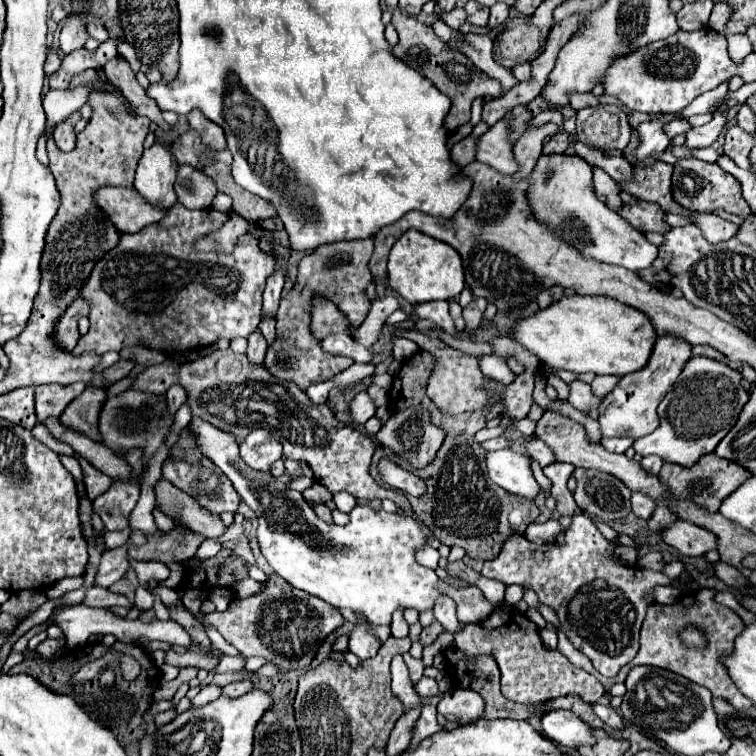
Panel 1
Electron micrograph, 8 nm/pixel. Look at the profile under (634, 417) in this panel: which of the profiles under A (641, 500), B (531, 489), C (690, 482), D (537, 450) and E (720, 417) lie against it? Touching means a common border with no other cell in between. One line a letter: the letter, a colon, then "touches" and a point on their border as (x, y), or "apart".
A: apart
B: apart
C: apart
D: apart
E: touches (663, 398)

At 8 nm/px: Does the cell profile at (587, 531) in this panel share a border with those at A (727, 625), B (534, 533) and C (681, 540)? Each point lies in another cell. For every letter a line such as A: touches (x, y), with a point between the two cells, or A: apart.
A: touches (638, 639)
B: touches (536, 542)
C: apart

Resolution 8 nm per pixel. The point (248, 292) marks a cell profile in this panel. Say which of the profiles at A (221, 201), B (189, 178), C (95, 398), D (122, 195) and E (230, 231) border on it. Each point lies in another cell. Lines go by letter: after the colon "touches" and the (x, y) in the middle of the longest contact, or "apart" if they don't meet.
A: touches (219, 211)
B: touches (190, 208)
C: apart
D: touches (145, 226)
E: touches (215, 251)

